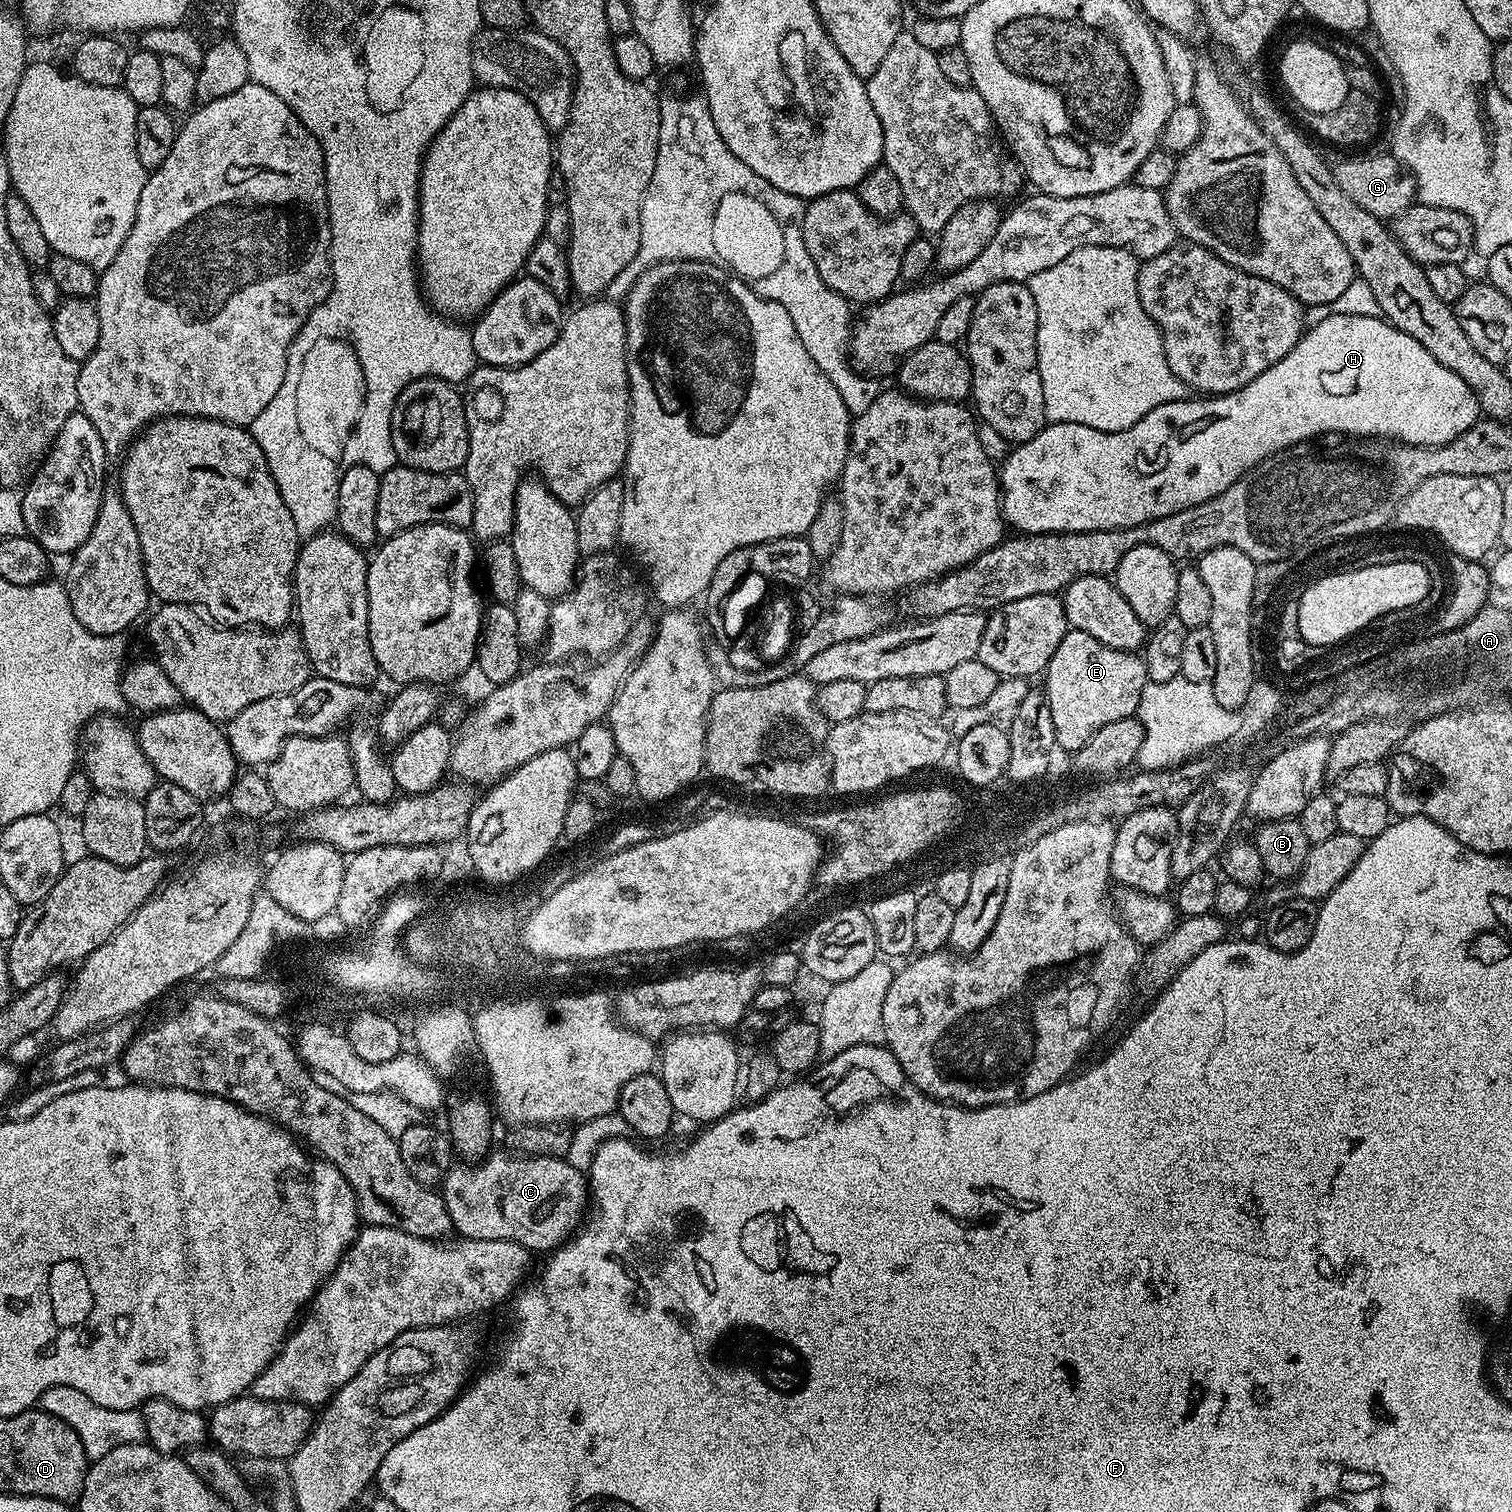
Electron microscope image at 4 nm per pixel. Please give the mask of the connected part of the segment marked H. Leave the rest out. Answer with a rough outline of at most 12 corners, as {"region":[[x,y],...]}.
{"region":[[1334,314],[1224,396],[999,465],[1017,533],[1138,526],[1329,434],[1442,446],[1480,404]]}

